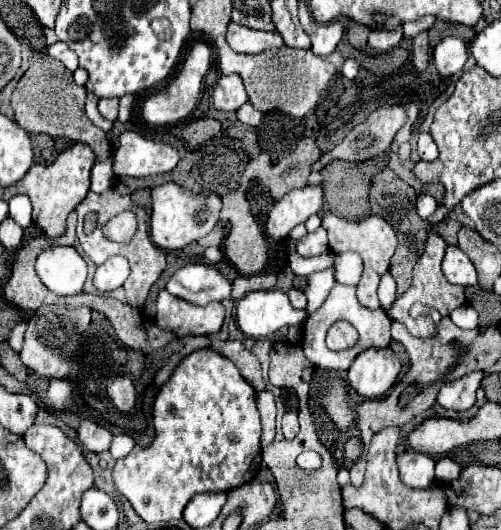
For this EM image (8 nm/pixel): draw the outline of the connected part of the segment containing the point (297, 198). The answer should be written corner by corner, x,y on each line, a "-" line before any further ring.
302,187
286,193
268,213
264,235
272,243
282,241
296,225
322,209
322,187

